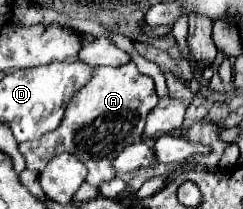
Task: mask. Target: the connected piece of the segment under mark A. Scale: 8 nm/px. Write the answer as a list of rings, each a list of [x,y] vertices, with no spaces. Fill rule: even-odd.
[[[128,62],[120,68],[96,68],[92,80],[72,96],[66,106],[64,120],[60,126],[40,140],[20,144],[20,152],[26,156],[26,168],[38,170],[48,164],[60,152],[72,152],[86,168],[88,168],[88,182],[92,186],[100,186],[100,182],[110,180],[116,176],[112,168],[112,160],[136,140],[142,138],[144,124],[148,112],[158,104],[154,80],[140,74],[134,62]]]

